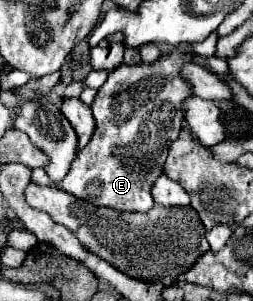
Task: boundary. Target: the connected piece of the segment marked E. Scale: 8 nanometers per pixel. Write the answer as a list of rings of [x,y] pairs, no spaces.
[[[170,51],[162,53],[160,59],[152,65],[140,63],[140,65],[120,65],[114,69],[106,83],[98,89],[96,99],[92,103],[92,115],[96,121],[96,131],[90,139],[90,143],[78,151],[76,159],[70,165],[68,175],[60,183],[52,183],[43,168],[32,169],[32,183],[36,185],[52,185],[58,187],[78,199],[84,199],[88,203],[100,205],[100,207],[112,207],[120,211],[146,211],[154,205],[154,199],[150,195],[150,183],[158,175],[162,175],[162,163],[166,161],[166,151],[170,143],[178,137],[182,123],[184,123],[184,109],[182,101],[192,97],[192,87],[182,79],[182,65],[192,61],[192,53],[184,51]]]

